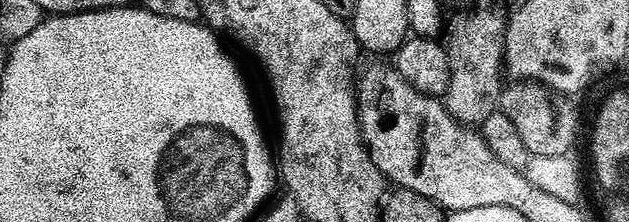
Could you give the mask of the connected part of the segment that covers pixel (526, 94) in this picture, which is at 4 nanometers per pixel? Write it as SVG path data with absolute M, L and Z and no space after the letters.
M519 84L516 90L504 89L501 94L501 109L509 120L513 120L513 128L525 144L528 155L565 156L574 151L575 137L579 134L579 114L570 97L560 97L559 110L551 103L552 95L546 89L535 84Z

